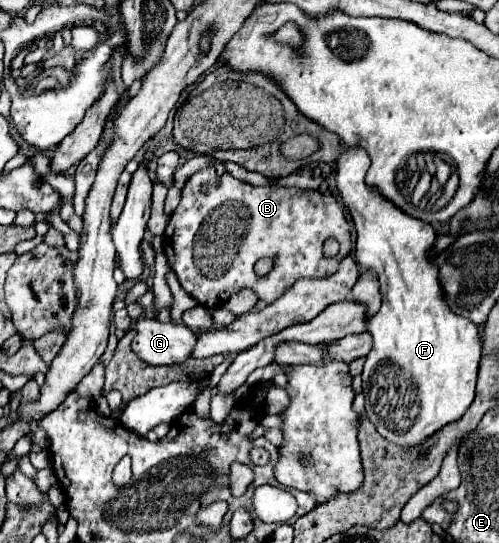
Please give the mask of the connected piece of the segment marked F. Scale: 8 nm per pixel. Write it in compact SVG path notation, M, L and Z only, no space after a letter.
M342 144L340 152L342 156L338 156L334 174L340 198L344 206L348 206L356 224L356 260L360 266L378 272L382 292L382 308L368 320L368 332L374 338L374 346L362 372L366 416L376 426L378 434L388 438L388 442L394 442L402 448L416 448L446 424L460 420L472 404L476 374L482 358L480 330L470 320L452 314L452 310L444 306L444 294L440 294L436 266L432 266L432 258L428 256L428 250L436 238L434 228L400 212L400 208L392 206L392 202L380 198L376 190L364 184L364 176L370 166L370 158L364 150Z

